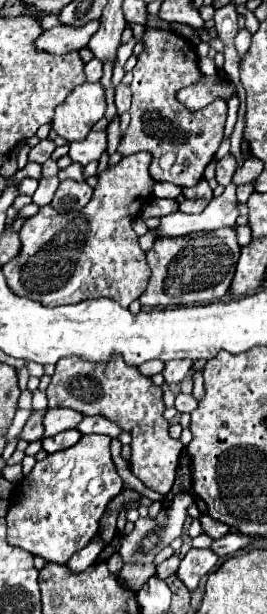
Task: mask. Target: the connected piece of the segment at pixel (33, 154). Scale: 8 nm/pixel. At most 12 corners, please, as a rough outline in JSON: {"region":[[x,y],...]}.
{"region":[[41,140],[31,148],[29,160],[43,164],[49,160],[55,144]]}

